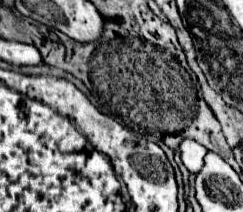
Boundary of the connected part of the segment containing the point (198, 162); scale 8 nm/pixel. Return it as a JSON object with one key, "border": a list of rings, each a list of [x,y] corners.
{"border":[[[185,138],[179,144],[179,150],[181,150],[181,160],[189,172],[199,172],[203,168],[203,158],[205,158],[207,150],[201,144],[197,144],[191,138]]]}

